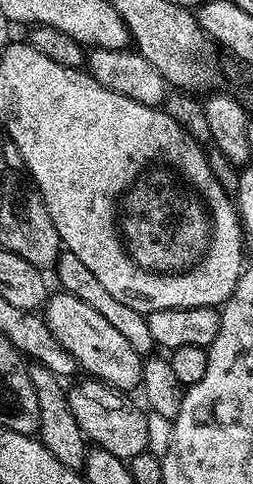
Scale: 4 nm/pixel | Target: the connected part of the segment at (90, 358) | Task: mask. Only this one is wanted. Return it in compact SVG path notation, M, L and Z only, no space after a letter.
M56 292L48 299L47 310L46 321L50 332L54 332L58 344L62 344L62 348L66 348L66 352L74 356L77 367L88 373L85 375L107 382L113 390L121 392L129 392L128 390L140 386L144 367L141 354L134 352L134 348L130 348L130 340L119 334L105 318L98 316L98 312L90 308L90 304L78 300L78 296Z

